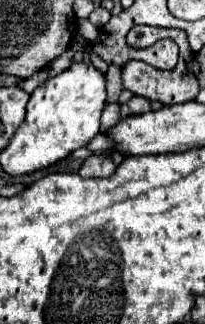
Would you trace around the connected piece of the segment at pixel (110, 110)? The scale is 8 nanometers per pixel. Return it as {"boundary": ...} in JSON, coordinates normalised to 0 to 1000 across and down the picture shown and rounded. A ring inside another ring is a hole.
{"boundary":[[[576,315],[527,321],[498,346],[498,364],[488,364],[488,401],[527,407],[527,395],[546,395],[546,383],[566,383],[576,370],[585,370],[585,321]]]}

